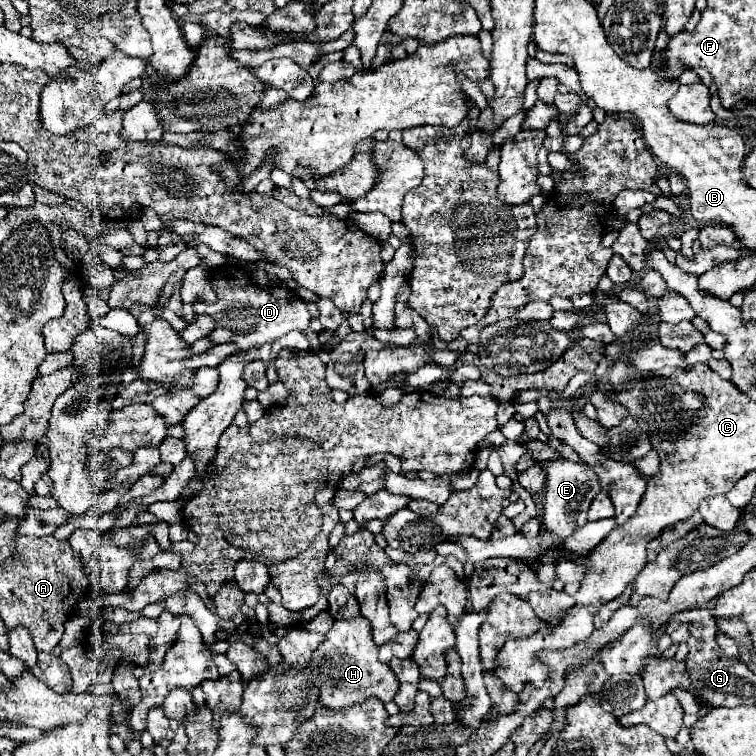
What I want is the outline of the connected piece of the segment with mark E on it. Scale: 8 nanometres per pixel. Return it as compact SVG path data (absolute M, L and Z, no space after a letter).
M543 460L539 462L541 470L545 472L545 490L543 490L543 524L547 530L555 532L559 540L569 538L577 526L583 526L587 522L587 510L591 506L591 500L595 494L601 492L599 478L593 470L593 466L585 462L565 462L565 460Z

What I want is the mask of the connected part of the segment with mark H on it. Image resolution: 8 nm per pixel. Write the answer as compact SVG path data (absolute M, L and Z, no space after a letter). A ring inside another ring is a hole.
M357 616L349 620L337 620L327 632L327 640L315 650L313 658L313 668L317 668L319 702L335 710L353 706L371 696L379 698L383 704L391 702L399 682L389 664L379 662L377 652L379 648L371 638L371 626L367 618Z

